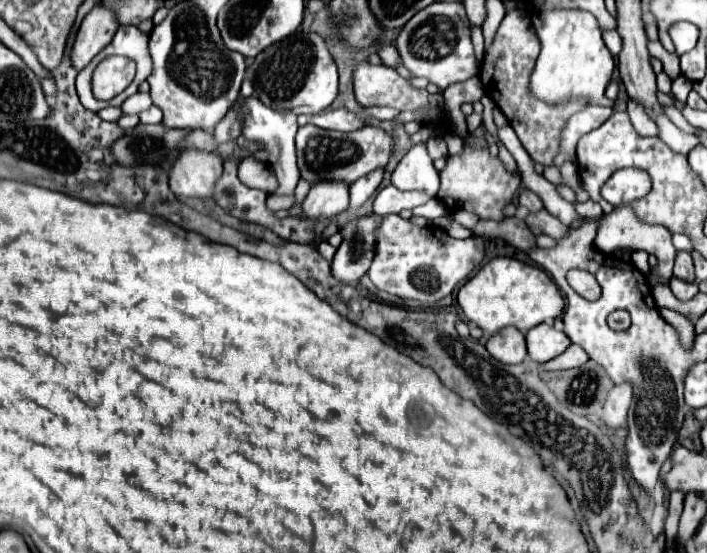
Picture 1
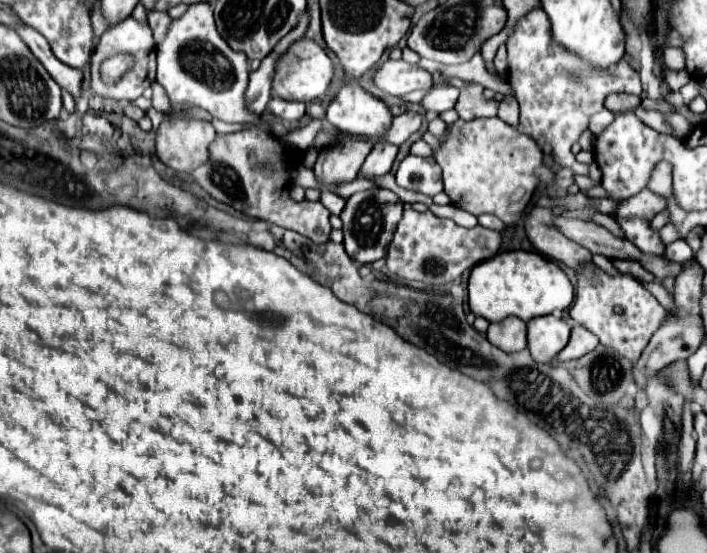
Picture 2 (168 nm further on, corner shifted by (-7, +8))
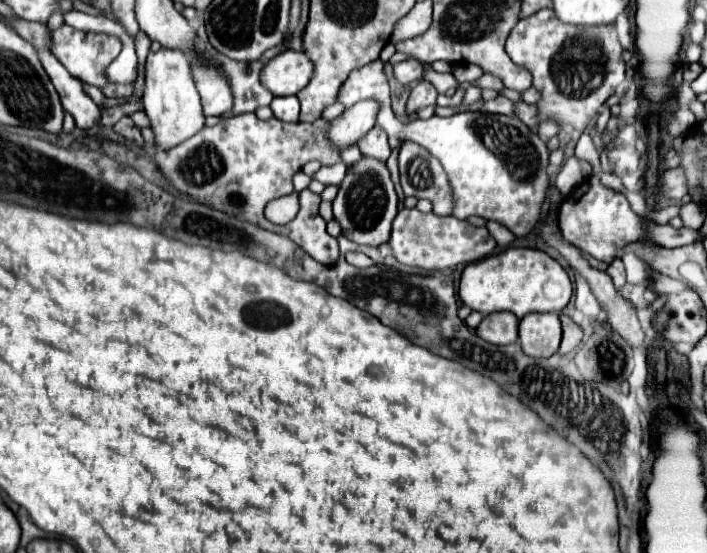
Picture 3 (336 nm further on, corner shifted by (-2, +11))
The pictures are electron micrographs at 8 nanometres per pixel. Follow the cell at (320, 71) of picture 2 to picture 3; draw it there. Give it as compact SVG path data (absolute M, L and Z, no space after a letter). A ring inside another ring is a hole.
M285 50L263 66L259 80L273 96L293 96L307 86L311 74L313 64L305 52Z

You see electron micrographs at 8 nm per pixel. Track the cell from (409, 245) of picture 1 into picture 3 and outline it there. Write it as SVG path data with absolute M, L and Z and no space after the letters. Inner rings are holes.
M403 208L395 222L389 240L395 258L401 264L417 266L423 270L447 270L457 264L469 264L483 260L485 256L495 252L495 240L487 228L471 226L469 222L457 220L455 216L435 216L433 212L423 214L417 208Z

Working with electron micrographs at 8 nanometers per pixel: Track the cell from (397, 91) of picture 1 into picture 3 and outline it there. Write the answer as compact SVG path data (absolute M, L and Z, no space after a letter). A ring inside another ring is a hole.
M403 60L393 66L393 74L401 84L409 84L415 80L421 80L425 72L425 66L419 60Z

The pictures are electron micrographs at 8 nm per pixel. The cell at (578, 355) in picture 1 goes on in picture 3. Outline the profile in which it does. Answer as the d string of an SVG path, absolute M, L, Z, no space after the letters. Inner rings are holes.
M561 314L559 318L561 318L561 326L563 326L563 340L561 340L561 346L559 346L559 354L569 354L581 344L583 330L569 316Z

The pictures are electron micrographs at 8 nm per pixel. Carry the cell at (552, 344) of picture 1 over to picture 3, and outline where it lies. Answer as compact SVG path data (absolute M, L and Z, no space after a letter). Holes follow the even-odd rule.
M527 314L519 322L519 344L527 356L549 358L561 342L561 322L557 314Z

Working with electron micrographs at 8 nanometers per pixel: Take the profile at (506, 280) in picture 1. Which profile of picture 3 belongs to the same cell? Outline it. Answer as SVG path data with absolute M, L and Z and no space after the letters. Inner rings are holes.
M507 248L465 266L459 282L459 298L481 314L509 310L517 318L523 318L531 312L561 312L571 298L571 280L563 266L549 254L533 248Z

